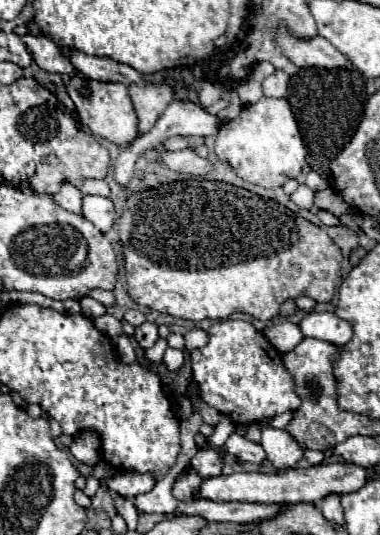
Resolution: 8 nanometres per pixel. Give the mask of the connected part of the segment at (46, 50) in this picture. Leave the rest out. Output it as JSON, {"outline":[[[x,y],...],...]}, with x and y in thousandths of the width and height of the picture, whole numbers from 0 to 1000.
{"outline":[[[58,65],[53,69],[58,80],[68,80],[84,110],[95,114],[95,121],[116,133],[132,136],[189,136],[195,125],[184,118],[184,110],[163,99],[163,92],[126,69],[116,65]]]}

